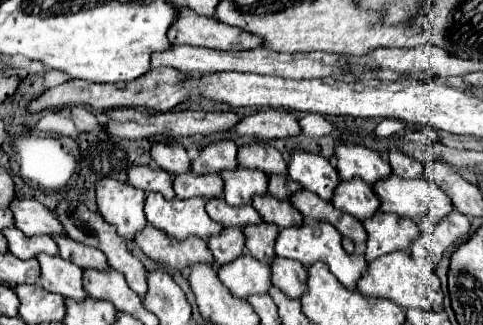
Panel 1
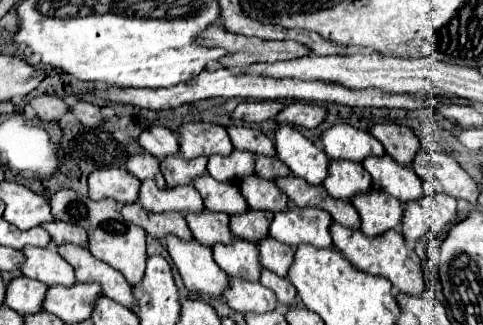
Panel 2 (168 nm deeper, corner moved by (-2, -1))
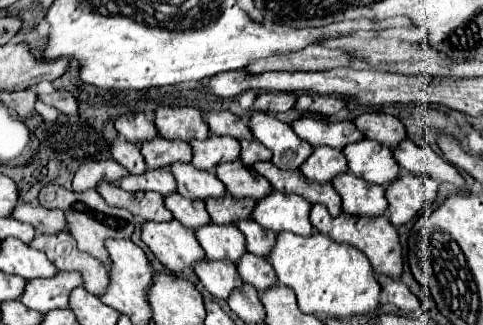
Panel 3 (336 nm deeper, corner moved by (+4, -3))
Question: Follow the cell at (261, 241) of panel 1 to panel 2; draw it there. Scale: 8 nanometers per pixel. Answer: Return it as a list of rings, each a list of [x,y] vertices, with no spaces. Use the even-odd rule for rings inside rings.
[[[248,210],[240,216],[230,216],[230,230],[234,236],[258,242],[260,238],[268,236],[268,226],[274,214],[270,210]]]

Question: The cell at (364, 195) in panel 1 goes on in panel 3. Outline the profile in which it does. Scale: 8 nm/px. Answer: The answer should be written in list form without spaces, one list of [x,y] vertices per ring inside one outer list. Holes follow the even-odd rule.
[[[330,146],[314,148],[314,154],[302,164],[302,174],[318,184],[328,184],[336,176],[348,172],[348,160],[342,150]]]

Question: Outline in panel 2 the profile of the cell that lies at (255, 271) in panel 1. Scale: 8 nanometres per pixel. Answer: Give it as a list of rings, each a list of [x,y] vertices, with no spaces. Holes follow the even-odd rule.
[[[232,238],[230,244],[214,244],[212,248],[216,264],[228,274],[238,276],[250,282],[256,282],[260,278],[260,256],[254,242]]]

